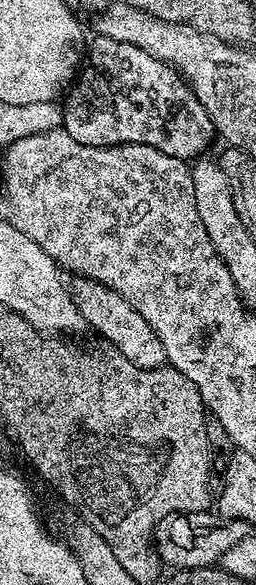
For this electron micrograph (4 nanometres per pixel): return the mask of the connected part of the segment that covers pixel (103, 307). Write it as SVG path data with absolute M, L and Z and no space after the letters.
M77 275L72 280L71 292L81 313L82 322L88 328L90 325L102 337L98 337L102 342L113 345L120 353L127 355L131 363L144 369L159 369L166 364L167 358L163 343L159 343L159 335L155 335L151 323L147 323L147 319L143 319L143 315L139 315L139 311L135 311L135 307L127 303L127 299L123 299L123 295L89 277Z

